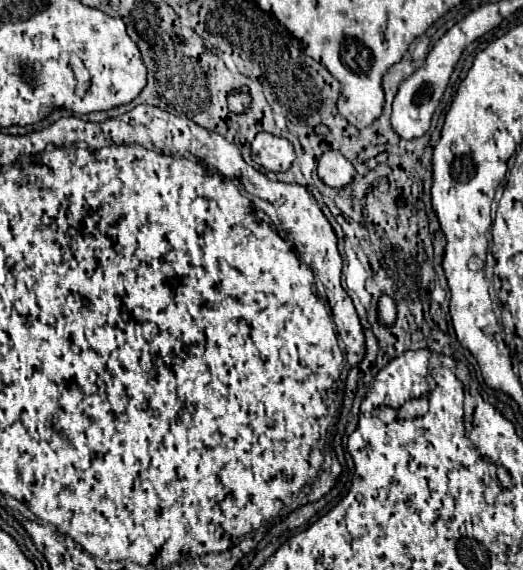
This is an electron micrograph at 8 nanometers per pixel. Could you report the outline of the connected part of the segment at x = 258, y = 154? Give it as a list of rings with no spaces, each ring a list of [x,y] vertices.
[[[260,132],[252,142],[252,160],[266,170],[286,172],[292,166],[294,158],[294,148],[286,138]]]

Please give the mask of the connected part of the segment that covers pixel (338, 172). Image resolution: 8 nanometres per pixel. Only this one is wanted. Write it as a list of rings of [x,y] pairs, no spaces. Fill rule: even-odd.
[[[328,150],[318,160],[318,176],[324,184],[332,188],[342,188],[350,184],[350,180],[356,176],[356,170],[344,154],[340,154],[338,150]]]

